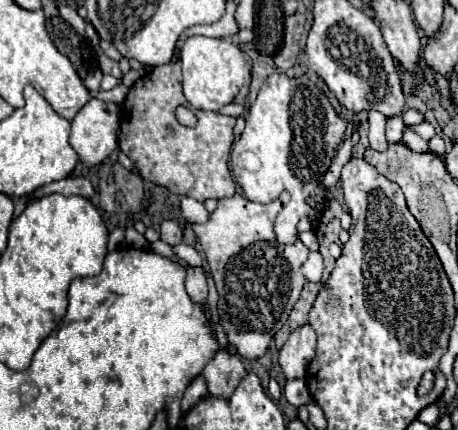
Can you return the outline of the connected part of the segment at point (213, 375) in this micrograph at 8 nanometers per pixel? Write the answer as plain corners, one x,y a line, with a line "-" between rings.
220,349
204,367
204,377
208,381
210,395
216,397
228,397
238,387
242,377
246,375
244,365
238,355
228,353
226,349

